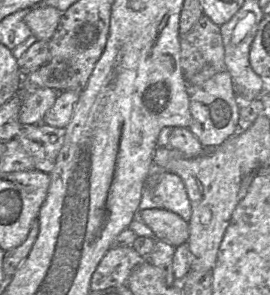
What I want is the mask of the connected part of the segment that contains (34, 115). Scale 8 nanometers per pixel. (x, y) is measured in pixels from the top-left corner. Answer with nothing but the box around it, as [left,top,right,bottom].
[19,88,63,126]

